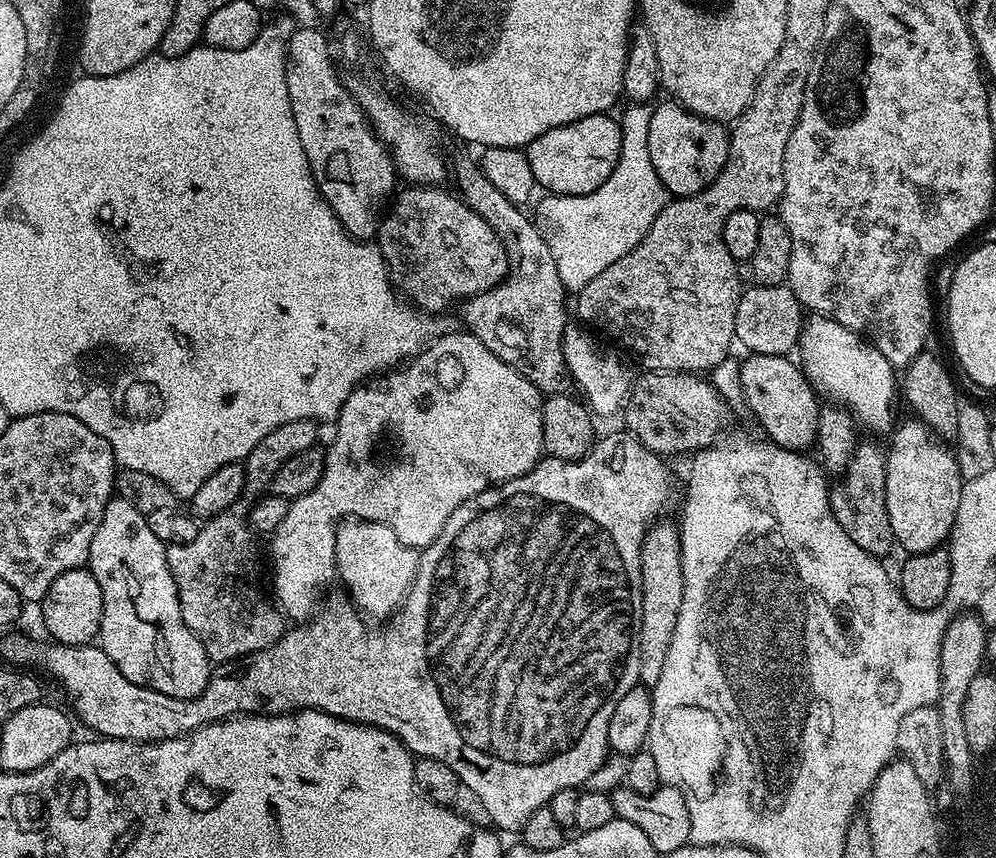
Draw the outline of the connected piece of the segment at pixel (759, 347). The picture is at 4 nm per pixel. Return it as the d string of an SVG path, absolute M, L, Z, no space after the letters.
M748 286L741 291L736 311L736 340L749 353L758 356L788 356L799 345L802 305L792 289L778 286Z

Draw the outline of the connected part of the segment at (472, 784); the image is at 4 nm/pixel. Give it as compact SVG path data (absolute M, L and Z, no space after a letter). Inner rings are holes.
M623 434L624 436L608 436L605 440L597 439L591 452L582 460L554 460L551 458L541 459L540 463L532 469L531 472L527 472L524 476L519 476L513 480L505 480L497 483L495 486L489 486L485 492L479 492L477 496L471 496L466 503L462 506L458 506L458 510L454 510L454 514L450 514L450 518L446 522L446 526L442 526L442 534L438 534L438 538L435 542L426 549L423 549L419 553L418 563L416 565L416 580L412 584L412 590L410 593L410 604L412 600L412 612L408 612L404 616L404 621L401 622L400 628L404 632L390 632L388 634L384 632L368 632L368 628L363 624L363 619L356 620L357 613L355 611L347 612L344 608L332 608L329 612L324 612L313 615L307 622L301 623L299 626L292 626L287 629L281 635L280 639L276 640L271 648L264 648L260 652L253 652L251 656L247 657L232 673L227 676L223 672L223 667L216 666L208 673L208 681L206 682L206 688L202 690L200 694L193 698L193 700L183 700L182 698L174 698L173 696L167 696L162 694L158 690L150 690L149 688L143 688L137 684L132 684L130 678L126 678L122 674L122 670L118 670L118 666L114 666L114 662L108 655L105 654L104 649L99 646L93 646L92 644L79 644L78 646L70 646L69 644L57 644L55 642L48 642L48 645L40 652L40 664L57 680L58 683L64 687L66 695L72 699L71 711L74 713L75 719L80 720L88 728L93 728L95 735L100 738L107 738L110 740L139 740L141 742L151 742L153 740L169 740L175 736L185 736L188 732L193 732L195 728L201 728L207 724L213 724L215 720L227 720L229 716L233 714L291 714L301 708L316 708L320 712L329 712L331 716L341 716L343 720L354 720L358 724L370 724L374 728L386 728L389 732L393 732L395 736L399 736L401 742L408 747L409 752L413 757L419 758L425 756L426 758L434 758L438 762L446 762L446 766L450 766L450 770L454 770L454 774L458 774L461 785L465 789L468 788L474 795L480 799L480 804L484 807L484 812L493 820L491 823L495 825L497 829L505 828L508 832L519 833L524 827L524 824L530 818L532 814L539 808L548 806L551 799L554 798L554 794L560 790L566 790L567 788L577 788L587 785L588 779L599 767L603 766L604 762L608 760L610 755L610 749L607 738L607 728L610 726L610 718L613 717L614 708L622 700L627 692L634 687L637 687L640 675L638 674L638 638L640 637L640 623L642 622L642 570L640 569L640 551L642 550L642 542L644 541L644 535L648 533L650 525L661 515L660 511L664 508L664 503L668 500L668 468L663 464L665 462L659 455L652 452L650 449L644 447L636 440L631 434ZM474 716L474 726L486 726L486 734L488 734L488 740L486 744L472 744L466 740L466 734L472 734L466 732L467 723Z

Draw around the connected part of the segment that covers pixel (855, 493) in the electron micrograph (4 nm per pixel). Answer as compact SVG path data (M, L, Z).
M861 443L852 453L852 461L839 477L840 484L833 483L830 488L832 513L834 518L850 534L853 542L858 542L862 550L872 556L885 558L897 547L896 535L890 526L890 514L886 510L886 452L876 444Z

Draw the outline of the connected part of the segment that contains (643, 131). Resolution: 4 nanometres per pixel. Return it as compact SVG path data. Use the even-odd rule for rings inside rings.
M648 104L627 105L621 116L618 116L622 146L620 157L606 182L585 196L545 195L540 204L539 223L542 225L544 239L554 254L558 266L558 278L569 293L579 294L583 288L606 266L614 266L621 260L650 230L654 218L664 209L666 193L664 183L654 170L650 160L650 118L652 108Z

